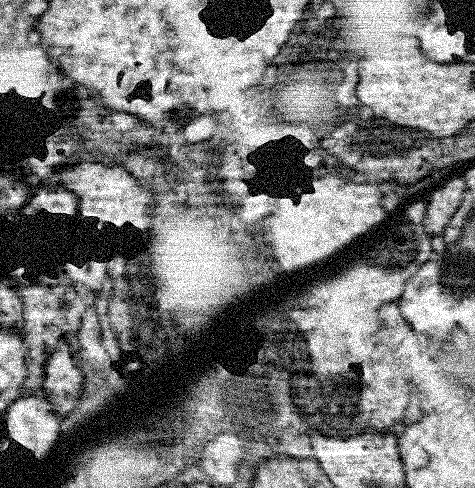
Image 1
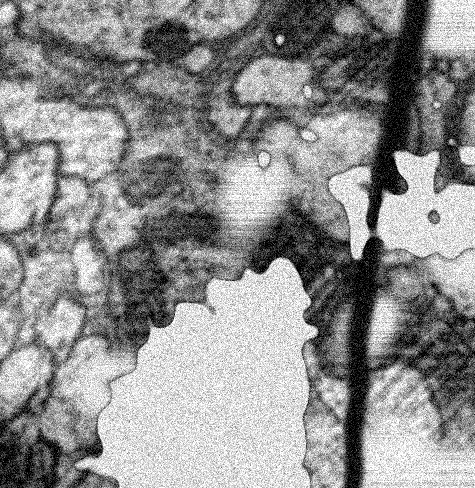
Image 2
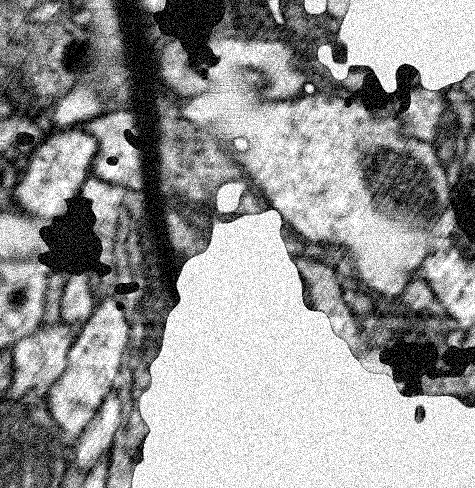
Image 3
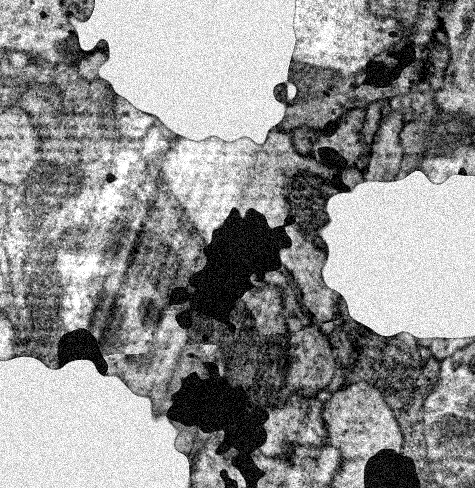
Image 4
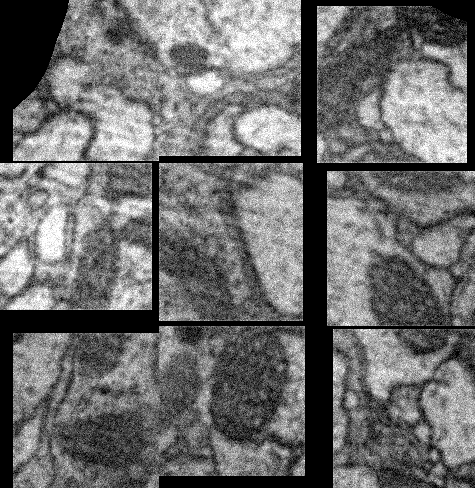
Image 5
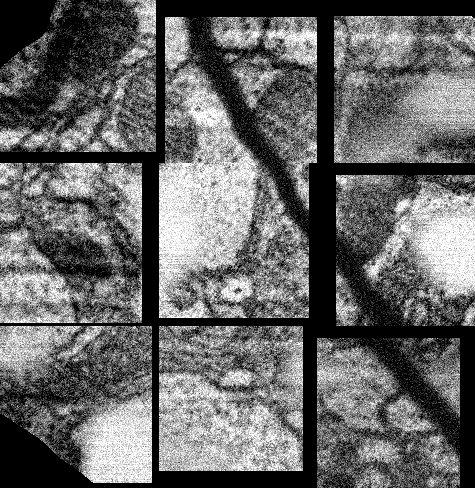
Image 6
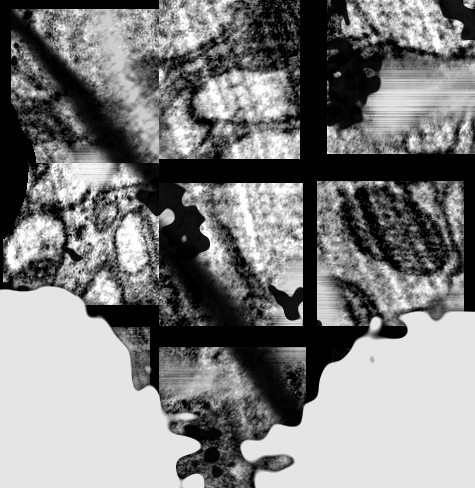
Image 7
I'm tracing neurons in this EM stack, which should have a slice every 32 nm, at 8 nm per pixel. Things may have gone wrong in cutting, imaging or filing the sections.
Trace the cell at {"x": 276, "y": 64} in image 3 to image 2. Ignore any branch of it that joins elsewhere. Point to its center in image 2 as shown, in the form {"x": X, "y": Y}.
{"x": 271, "y": 81}

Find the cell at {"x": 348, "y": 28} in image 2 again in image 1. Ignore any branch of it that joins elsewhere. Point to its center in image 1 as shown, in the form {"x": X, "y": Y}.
{"x": 345, "y": 95}

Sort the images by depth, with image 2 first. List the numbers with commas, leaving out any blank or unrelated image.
2, 7, 5, 4, 1, 6, 3

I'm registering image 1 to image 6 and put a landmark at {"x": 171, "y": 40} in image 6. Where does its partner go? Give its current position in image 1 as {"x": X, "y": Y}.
{"x": 425, "y": 313}

